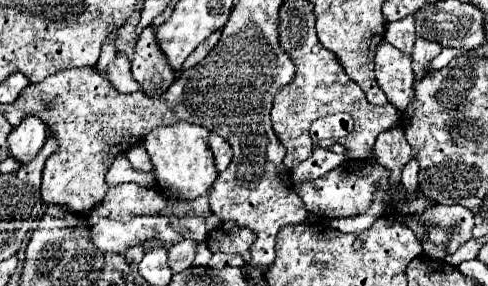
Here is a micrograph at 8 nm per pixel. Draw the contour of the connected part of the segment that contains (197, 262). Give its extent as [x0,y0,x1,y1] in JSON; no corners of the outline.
[193,242,211,266]

